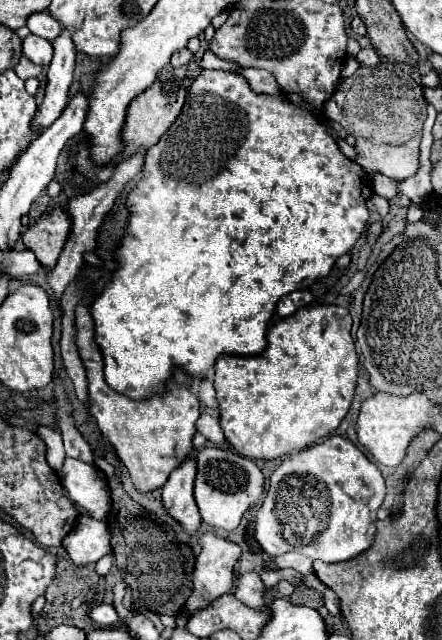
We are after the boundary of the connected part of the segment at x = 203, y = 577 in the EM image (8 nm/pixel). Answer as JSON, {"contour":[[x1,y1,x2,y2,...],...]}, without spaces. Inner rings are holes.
{"contour":[[214,533,202,535,198,545,200,553,194,565,194,593,186,601,188,613,194,613,194,609,200,609,230,591,234,565,242,553,240,545]]}

